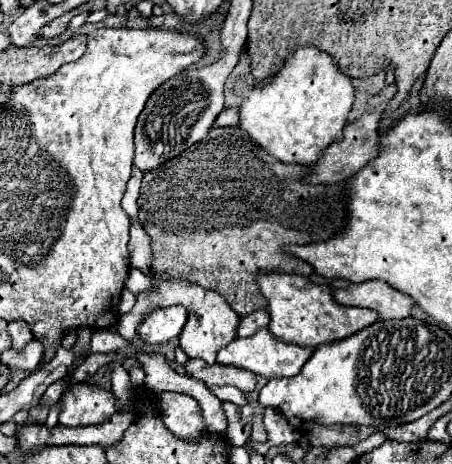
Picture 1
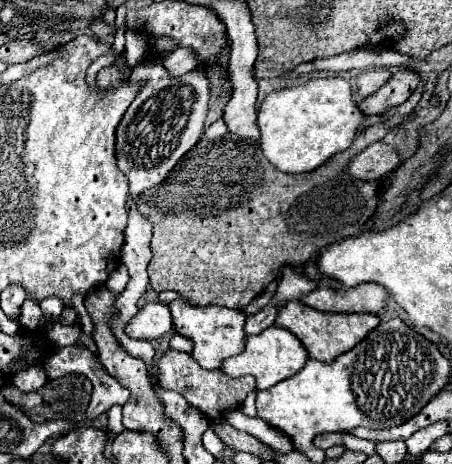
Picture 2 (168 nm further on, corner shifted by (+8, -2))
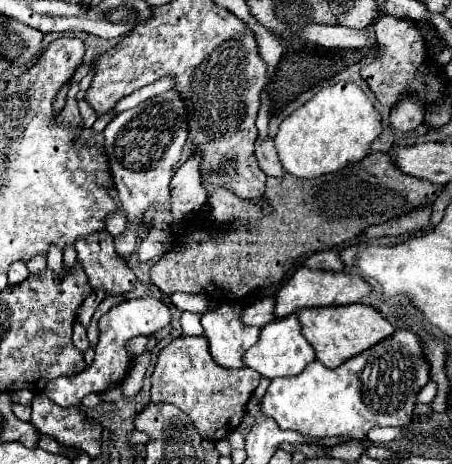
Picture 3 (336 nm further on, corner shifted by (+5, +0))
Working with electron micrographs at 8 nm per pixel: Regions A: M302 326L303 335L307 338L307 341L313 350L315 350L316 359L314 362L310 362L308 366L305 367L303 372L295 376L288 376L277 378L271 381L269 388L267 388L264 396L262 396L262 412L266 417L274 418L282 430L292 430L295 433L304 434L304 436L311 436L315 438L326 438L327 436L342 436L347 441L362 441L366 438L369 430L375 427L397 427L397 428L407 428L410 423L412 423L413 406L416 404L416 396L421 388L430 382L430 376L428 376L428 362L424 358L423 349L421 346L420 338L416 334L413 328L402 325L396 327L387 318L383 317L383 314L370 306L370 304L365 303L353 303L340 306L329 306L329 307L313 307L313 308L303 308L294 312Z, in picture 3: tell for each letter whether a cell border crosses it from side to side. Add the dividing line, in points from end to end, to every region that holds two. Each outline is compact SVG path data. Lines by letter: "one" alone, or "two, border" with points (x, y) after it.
A: two, border (397, 328), (388, 337), (343, 361), (334, 368), (327, 367), (316, 359)

